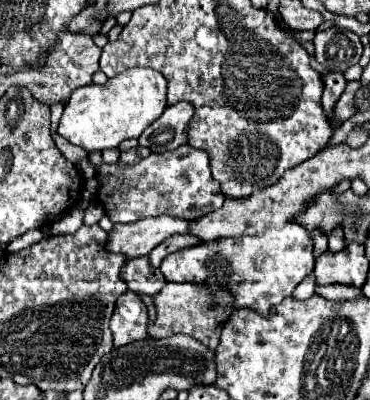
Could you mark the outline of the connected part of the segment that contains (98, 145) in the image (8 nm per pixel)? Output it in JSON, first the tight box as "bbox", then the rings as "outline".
{"bbox":[57,67,167,151],"outline":[[[147,67],[127,69],[103,85],[79,87],[65,105],[57,133],[83,147],[85,151],[105,151],[119,147],[121,141],[139,137],[167,107],[167,79]]]}

